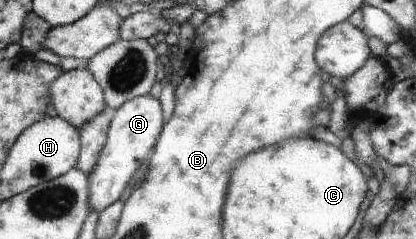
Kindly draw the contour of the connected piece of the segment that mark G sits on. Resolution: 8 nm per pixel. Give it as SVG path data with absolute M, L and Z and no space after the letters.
M138 96L135 100L123 104L119 110L113 112L113 122L109 129L107 145L101 150L101 156L93 172L88 175L89 182L89 213L103 212L114 202L117 202L133 176L137 174L137 168L143 160L147 160L149 150L156 146L157 136L163 126L163 114L161 106L155 98Z

